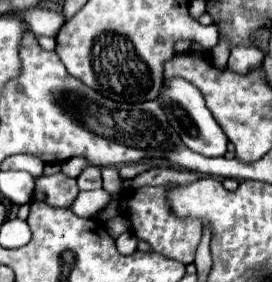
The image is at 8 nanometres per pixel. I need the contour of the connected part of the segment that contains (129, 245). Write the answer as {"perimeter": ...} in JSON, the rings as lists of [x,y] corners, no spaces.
{"perimeter":[[[126,231],[122,233],[118,239],[116,239],[116,247],[122,255],[130,255],[136,251],[136,245],[138,245],[138,237],[132,233],[132,231]]]}

